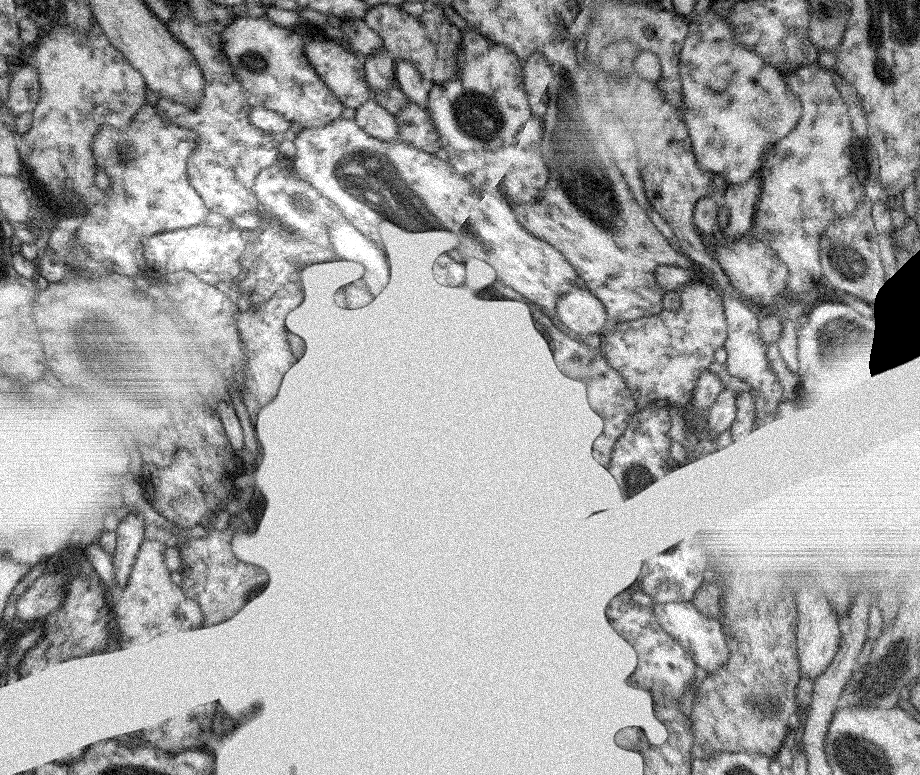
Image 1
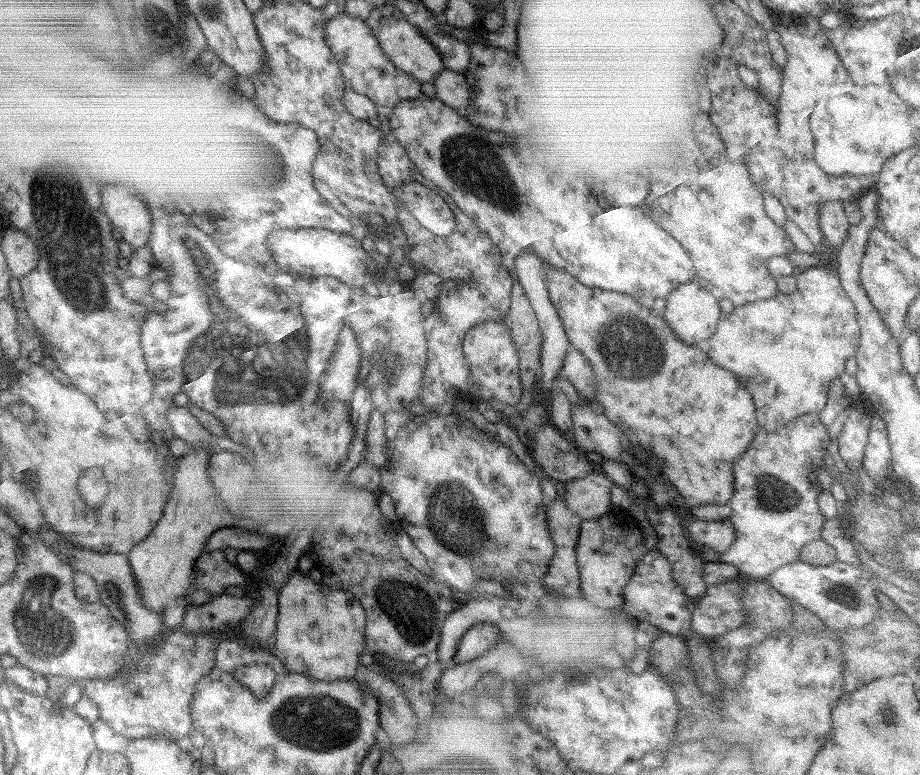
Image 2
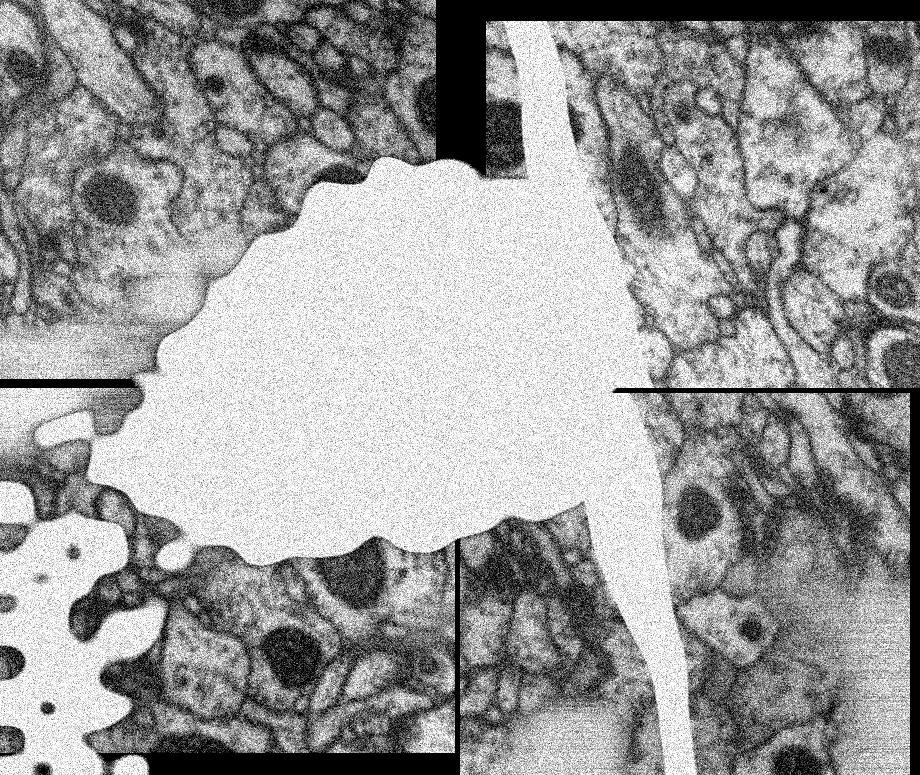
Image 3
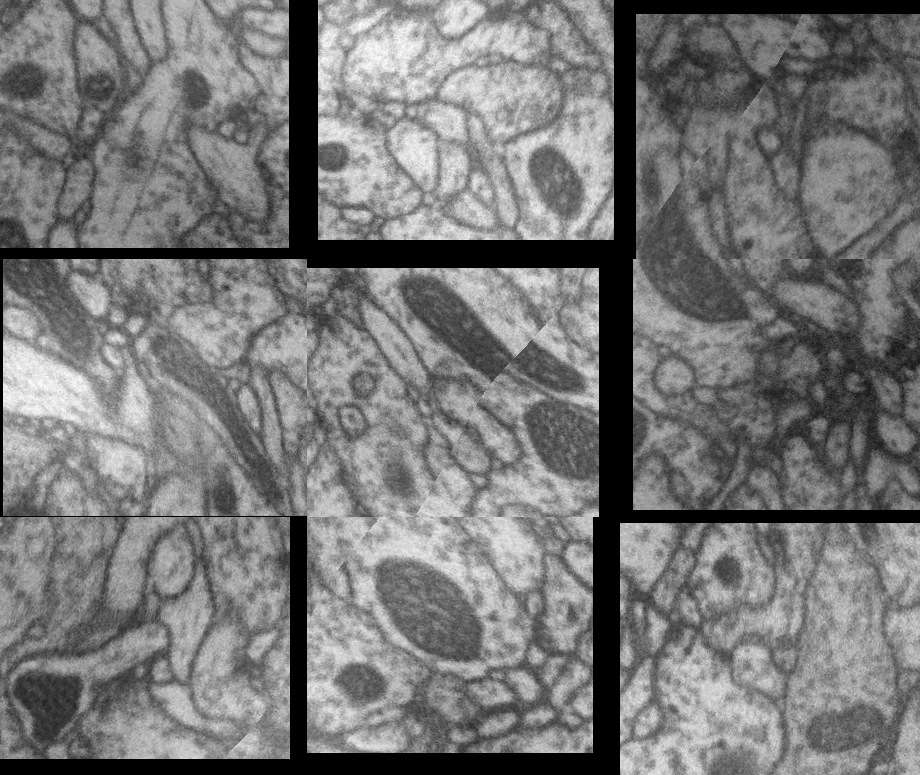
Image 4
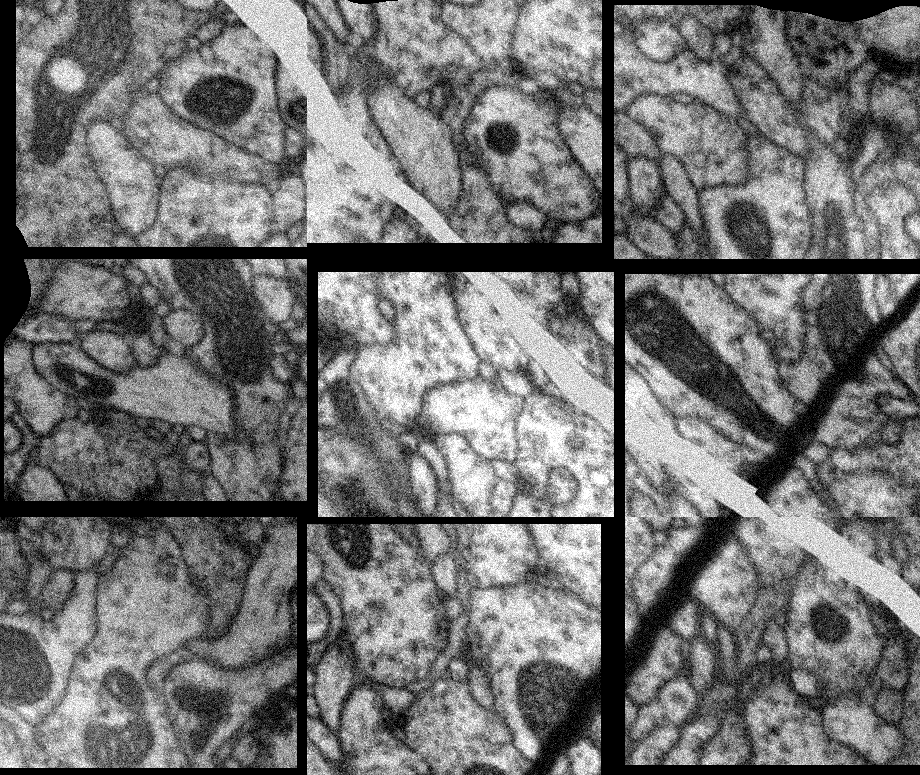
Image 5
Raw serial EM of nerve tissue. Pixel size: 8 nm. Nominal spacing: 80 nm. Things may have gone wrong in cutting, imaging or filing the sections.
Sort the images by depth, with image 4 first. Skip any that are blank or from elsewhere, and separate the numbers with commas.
4, 5, 1, 3, 2

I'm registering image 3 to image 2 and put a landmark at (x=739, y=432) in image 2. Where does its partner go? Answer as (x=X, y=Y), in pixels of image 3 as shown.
(x=667, y=446)

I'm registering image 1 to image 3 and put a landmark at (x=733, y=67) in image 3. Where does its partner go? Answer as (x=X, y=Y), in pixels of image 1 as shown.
(x=671, y=30)

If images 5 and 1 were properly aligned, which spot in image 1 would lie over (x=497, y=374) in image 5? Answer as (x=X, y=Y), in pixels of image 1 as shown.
(x=225, y=214)

